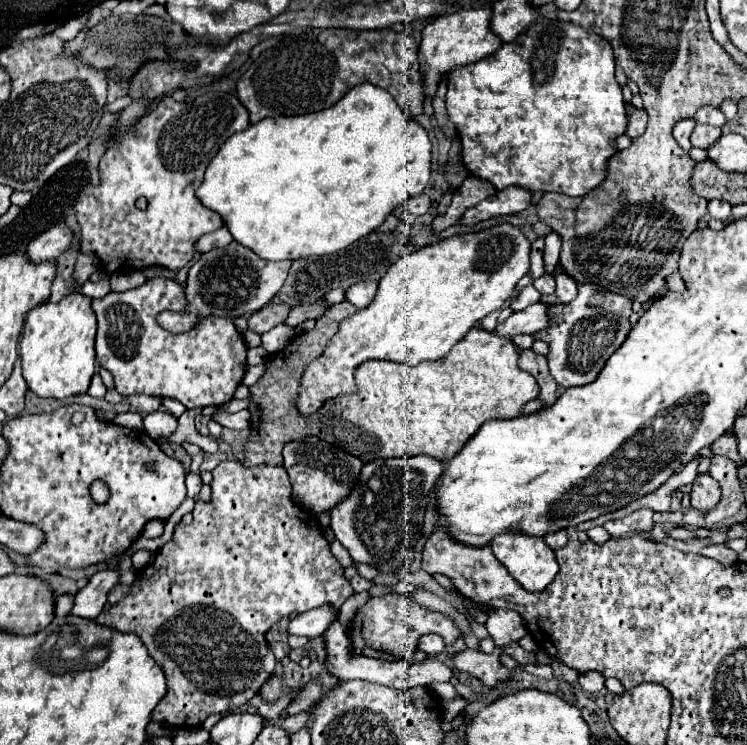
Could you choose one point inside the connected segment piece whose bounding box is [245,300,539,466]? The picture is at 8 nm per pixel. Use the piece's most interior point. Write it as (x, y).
(435, 408)

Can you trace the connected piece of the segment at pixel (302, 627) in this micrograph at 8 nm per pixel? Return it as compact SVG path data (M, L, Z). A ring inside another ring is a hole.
M323 604L319 608L299 614L293 622L289 622L289 634L309 636L309 638L321 636L337 620L339 612L335 612L335 610L337 608L331 604Z

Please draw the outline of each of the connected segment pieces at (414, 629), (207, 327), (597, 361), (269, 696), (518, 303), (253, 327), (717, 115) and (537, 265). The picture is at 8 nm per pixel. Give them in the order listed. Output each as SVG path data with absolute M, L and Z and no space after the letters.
M385 594L381 598L371 598L355 616L351 628L347 630L351 638L351 646L355 654L363 654L369 658L381 658L381 660L401 660L409 658L411 652L415 652L417 642L423 634L435 632L443 636L447 646L453 646L455 640L461 636L459 628L449 620L447 616L433 612L429 608L423 608L411 600L411 596L403 594Z
M153 278L147 280L141 288L127 290L127 292L109 292L105 298L93 300L93 312L97 314L97 364L101 368L107 368L115 378L115 390L121 396L131 394L147 394L147 396L159 396L159 398L177 398L185 408L205 408L205 406L221 406L229 402L237 390L237 386L243 380L243 374L247 370L247 344L243 334L235 328L231 318L219 318L219 316L203 316L199 318L189 332L173 334L157 324L157 314L163 310L179 312L183 314L187 308L185 288L177 280L169 278Z
M579 284L575 300L549 308L553 324L551 328L537 332L535 338L549 344L549 370L561 388L585 386L599 376L605 362L625 342L631 330L631 304L633 302L627 296L605 290L597 284Z
M272 675L260 689L263 700L267 703L275 702L282 694L283 686L283 679L276 675Z
M529 284L529 286L525 286L525 288L511 300L509 308L511 308L513 312L519 312L519 310L525 310L527 306L531 306L531 304L535 304L535 302L539 302L539 300L541 300L541 294L533 288L533 284Z
M283 302L281 304L267 304L265 308L261 308L249 316L249 330L257 332L257 334L269 332L271 328L275 328L287 320L289 310L291 310L291 306L287 306Z
M703 106L703 108L699 108L699 112L695 114L695 122L697 122L697 124L709 124L709 126L721 128L727 120L725 120L725 116L723 116L723 112L721 112L719 108Z
M535 238L533 246L531 246L531 270L529 270L529 274L533 278L539 278L541 274L545 274L543 250L545 250L545 238Z

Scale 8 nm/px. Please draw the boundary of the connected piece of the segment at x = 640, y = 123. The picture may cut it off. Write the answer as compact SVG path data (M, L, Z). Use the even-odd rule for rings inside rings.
M635 110L631 116L629 116L629 126L627 126L627 136L629 138L637 138L645 132L647 128L647 112L645 110Z

